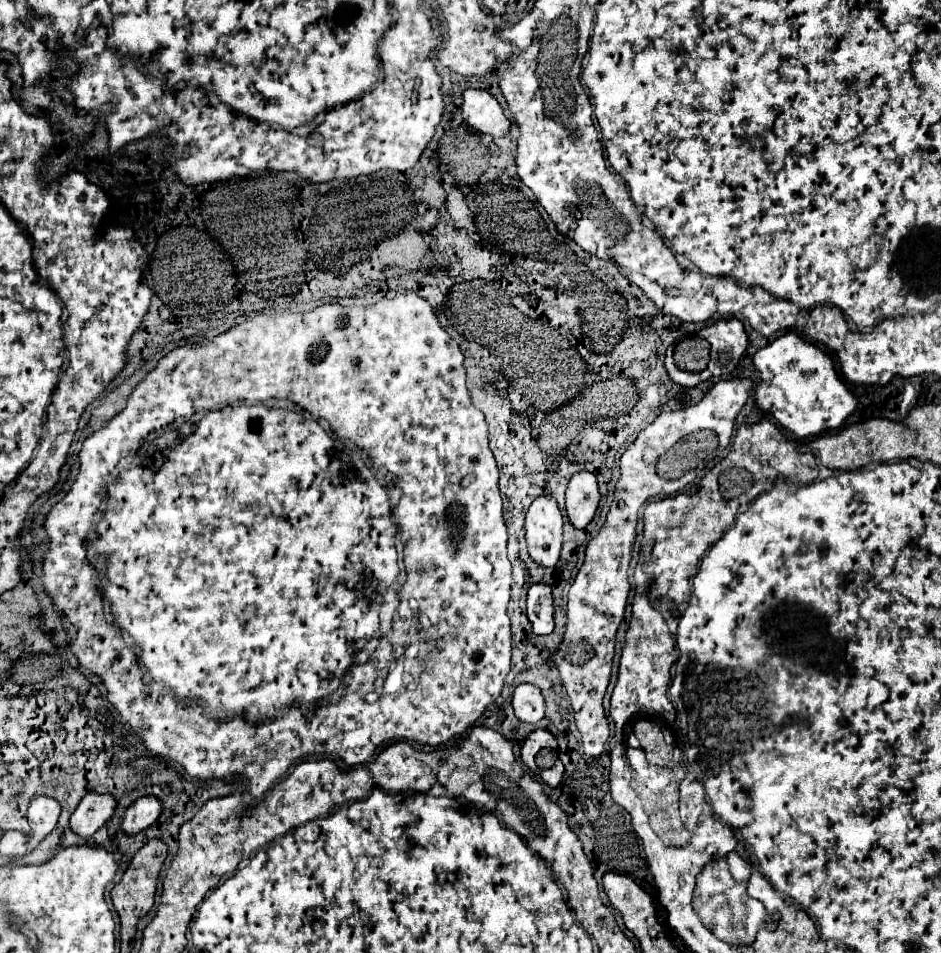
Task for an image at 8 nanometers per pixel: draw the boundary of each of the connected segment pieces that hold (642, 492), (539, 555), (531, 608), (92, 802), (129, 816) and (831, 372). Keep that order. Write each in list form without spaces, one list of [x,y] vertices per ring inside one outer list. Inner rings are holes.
[[[752,379],[718,381],[696,405],[680,411],[660,413],[656,421],[650,423],[620,457],[622,475],[616,483],[616,499],[610,505],[604,527],[588,543],[584,565],[570,587],[566,633],[554,657],[564,681],[564,689],[572,701],[584,753],[590,757],[600,757],[610,737],[602,699],[610,681],[614,635],[624,617],[626,599],[630,593],[628,565],[636,541],[638,511],[648,503],[650,497],[672,495],[698,477],[698,473],[706,467],[706,459],[714,455],[716,447],[720,447],[722,441],[730,441],[734,433],[734,419],[748,401],[750,389]]]
[[[538,497],[526,513],[530,557],[542,567],[554,567],[562,549],[562,513],[552,497]]]
[[[538,583],[528,591],[528,619],[536,635],[548,635],[554,629],[554,605],[552,587]]]
[[[88,793],[76,807],[74,815],[70,817],[72,831],[80,837],[94,835],[114,815],[116,805],[118,805],[118,801],[114,795]]]
[[[140,797],[136,799],[128,809],[122,819],[122,829],[128,835],[136,835],[142,829],[150,827],[162,813],[162,803],[156,797]]]
[[[796,331],[760,349],[754,355],[754,367],[760,373],[760,385],[756,389],[758,409],[774,415],[774,419],[796,437],[838,429],[858,405],[854,393],[836,373],[832,357],[818,345],[802,339]]]

